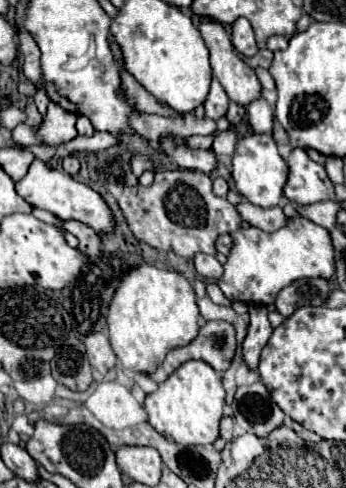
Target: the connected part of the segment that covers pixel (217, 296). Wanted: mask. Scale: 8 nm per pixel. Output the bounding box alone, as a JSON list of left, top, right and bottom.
[207,283,231,305]

